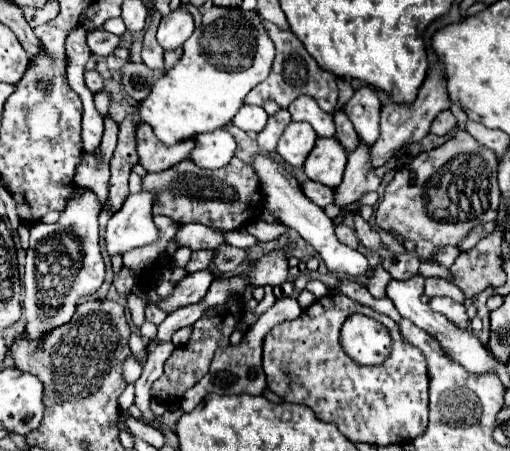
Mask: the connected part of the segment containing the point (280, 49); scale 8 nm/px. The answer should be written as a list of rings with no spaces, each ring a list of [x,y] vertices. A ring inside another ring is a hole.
[[[264,22],[264,26],[268,28],[268,34],[276,44],[276,60],[274,60],[270,76],[262,84],[252,88],[252,92],[246,96],[246,104],[262,106],[268,98],[272,98],[280,108],[288,108],[288,104],[292,100],[296,100],[300,94],[306,94],[306,96],[312,96],[322,110],[332,112],[336,106],[336,100],[338,100],[336,78],[330,72],[324,72],[316,64],[316,60],[312,60],[312,56],[306,52],[306,48],[300,44],[300,40],[290,30],[278,28],[272,22]],[[292,50],[294,50],[294,60],[292,60]]]

